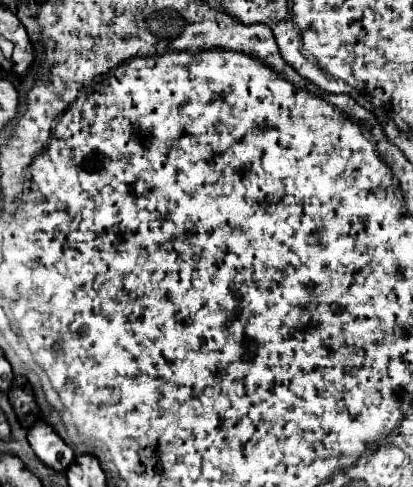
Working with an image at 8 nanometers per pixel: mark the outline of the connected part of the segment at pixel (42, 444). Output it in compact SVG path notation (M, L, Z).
M37 421L33 425L33 429L29 431L27 439L29 439L29 445L35 451L35 455L47 467L51 467L55 471L67 471L67 467L75 459L71 447L65 445L65 441L45 421Z

